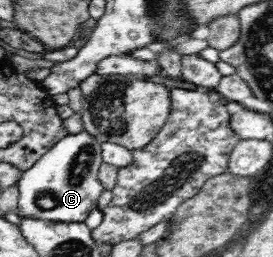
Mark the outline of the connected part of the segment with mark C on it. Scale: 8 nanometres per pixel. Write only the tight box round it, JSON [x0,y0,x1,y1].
[17,130,105,222]

